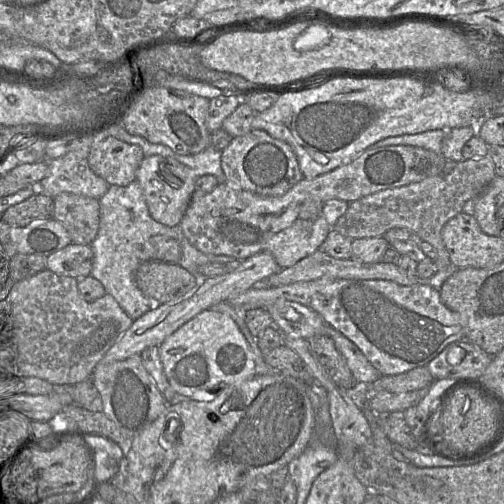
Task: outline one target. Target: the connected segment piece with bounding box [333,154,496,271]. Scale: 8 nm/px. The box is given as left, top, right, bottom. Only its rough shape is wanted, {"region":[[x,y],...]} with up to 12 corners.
{"region":[[489,154],[350,202],[351,240],[407,229],[452,265],[443,226],[495,177]]}

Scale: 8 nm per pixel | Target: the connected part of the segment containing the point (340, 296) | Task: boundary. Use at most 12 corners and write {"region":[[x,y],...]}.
{"region":[[321,278],[252,287],[317,312],[382,375],[467,340],[427,282]]}

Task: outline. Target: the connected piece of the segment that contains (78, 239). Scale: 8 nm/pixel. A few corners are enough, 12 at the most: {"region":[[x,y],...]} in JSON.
{"region":[[63,192],[53,218],[72,243],[90,245],[99,229],[99,199]]}

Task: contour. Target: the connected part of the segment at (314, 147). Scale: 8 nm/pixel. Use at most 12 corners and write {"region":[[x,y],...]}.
{"region":[[409,78],[278,96],[252,129],[304,178],[388,137],[477,126],[502,98]]}

